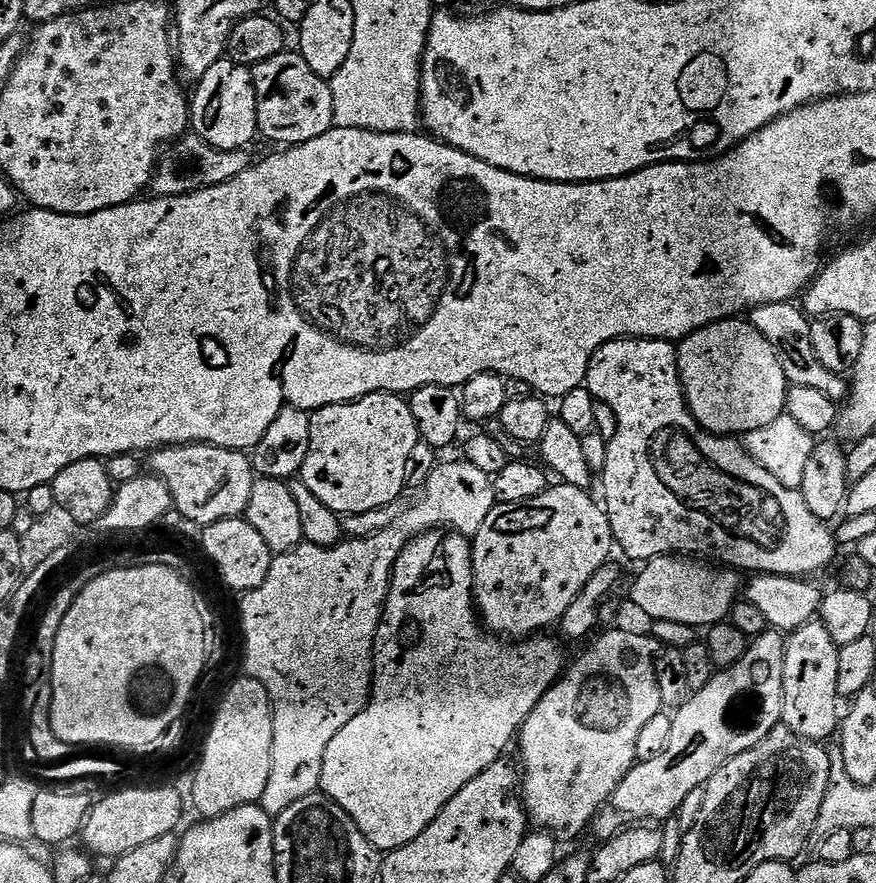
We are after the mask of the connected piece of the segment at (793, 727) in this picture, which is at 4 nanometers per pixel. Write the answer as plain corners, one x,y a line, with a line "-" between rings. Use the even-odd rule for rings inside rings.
813,618
787,633
782,666
782,724
791,735
805,742
828,742
838,732
836,682
840,649
829,638
826,626

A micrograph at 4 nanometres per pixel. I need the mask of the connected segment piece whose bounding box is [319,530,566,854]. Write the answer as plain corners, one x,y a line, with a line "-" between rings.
433,530
413,536
410,543
402,550
392,571
392,585
376,631
376,644
372,648
372,694
368,697
368,705
353,720
346,722
346,726
342,726
338,734
334,734
330,746
326,746
326,758
322,758
322,774
320,775
319,791
325,792
337,804
335,807
345,817
348,815
356,823
355,831
361,837
364,835
374,847
381,848
381,853
387,854
414,842
414,838
418,838
418,834
422,834
426,826
430,826
430,822
438,818
440,811
448,805
450,798
454,798
454,794
462,790
462,786
478,778
478,774
482,774
482,770
489,768
495,760
501,759
507,753
504,751
507,750
508,743
511,740
513,743
514,737
534,710
534,706
538,706
540,699
551,690
552,685
565,671
564,656
554,641
547,640
547,635
540,634
535,638
513,643
516,645
511,648
508,644
499,644
498,641
491,640
496,638
485,631
479,619
472,620
472,612
474,616
472,546
469,537
451,530

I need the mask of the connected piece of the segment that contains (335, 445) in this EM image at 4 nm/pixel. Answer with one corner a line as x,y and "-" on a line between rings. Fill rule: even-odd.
375,392
369,396
364,396
361,400
352,400
349,404
331,404
325,408
317,408
311,413
312,421
310,422
310,454
306,454
306,462
302,466
299,479
303,480
304,485
330,510
334,510
341,517
357,516
370,510
385,508
388,504
397,503
404,492
404,483
409,483
410,477
407,474
407,462
410,460
410,452
414,446
421,441
420,431
416,428
414,414
412,413
411,403
403,395
393,394
391,392

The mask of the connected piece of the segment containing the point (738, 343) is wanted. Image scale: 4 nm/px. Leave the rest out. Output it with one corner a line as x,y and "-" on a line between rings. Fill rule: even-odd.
747,319
719,320
717,324
706,326
679,341
676,365
680,368
680,383
684,385
684,394
692,417
706,432
747,434
762,426
770,426
770,422
785,415
790,385
782,370
782,362
778,362
774,346
770,346
770,342
766,342
766,338
762,338
762,334
758,334
758,330
754,330

